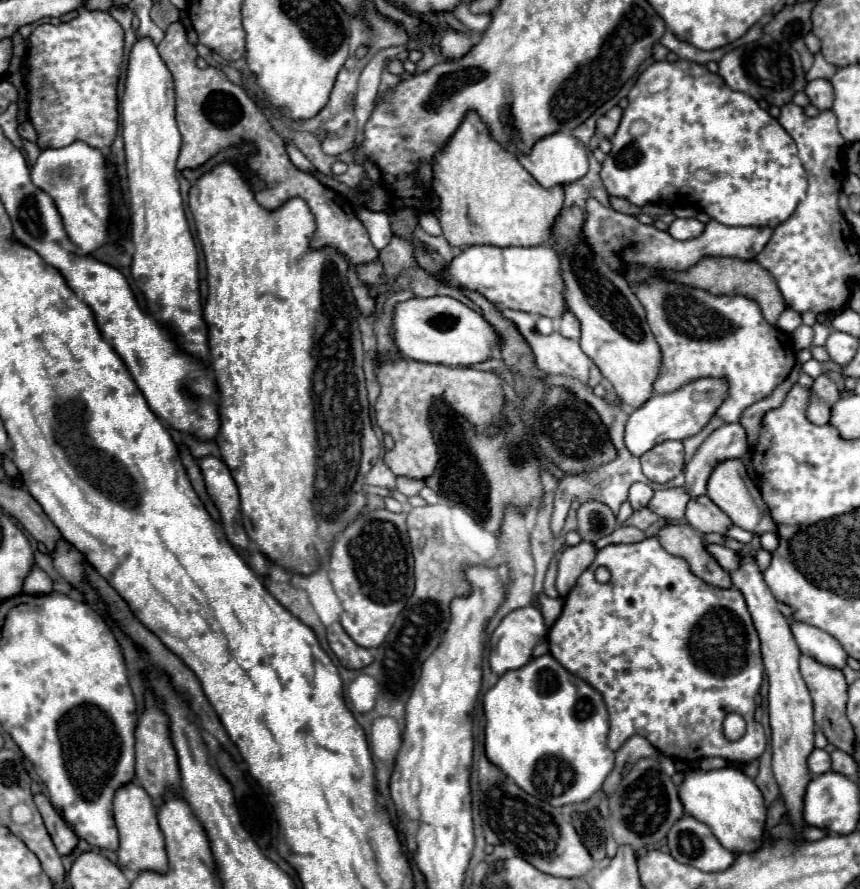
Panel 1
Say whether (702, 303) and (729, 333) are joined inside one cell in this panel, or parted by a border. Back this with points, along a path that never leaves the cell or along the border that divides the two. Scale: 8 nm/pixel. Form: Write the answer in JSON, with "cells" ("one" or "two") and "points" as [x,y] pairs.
{"cells":"one","points":[[712,321]]}

